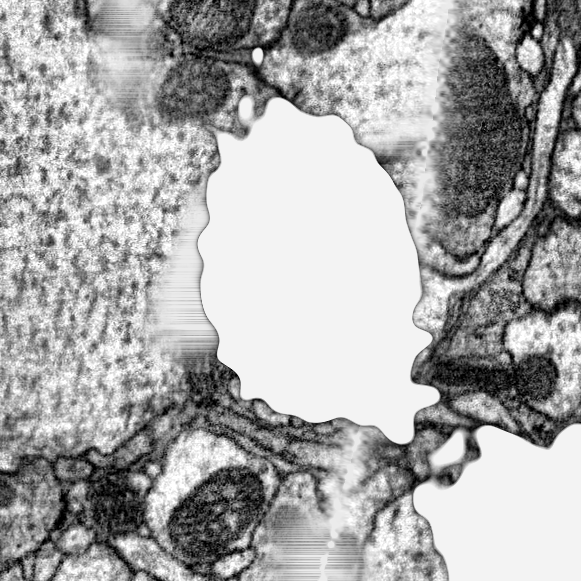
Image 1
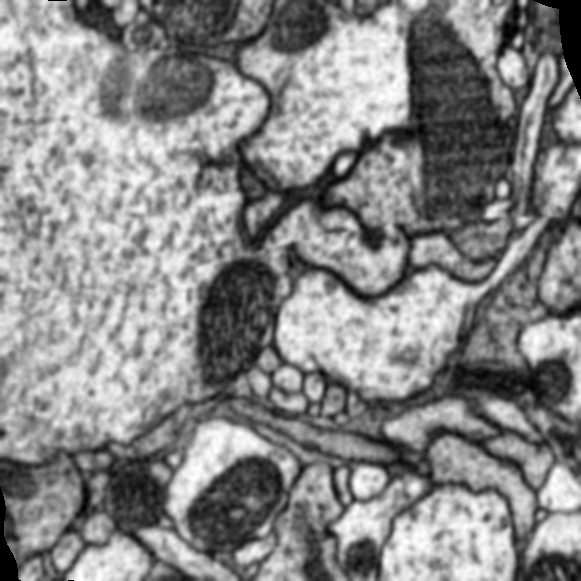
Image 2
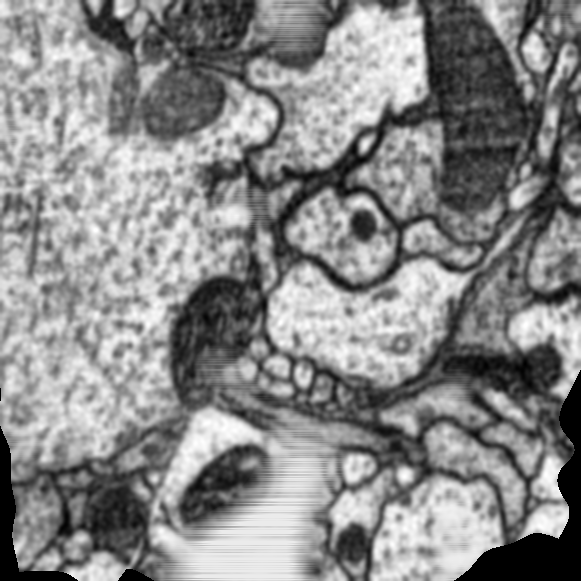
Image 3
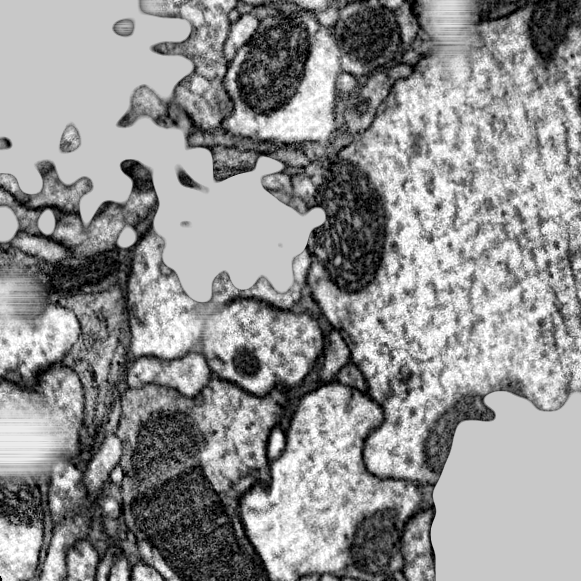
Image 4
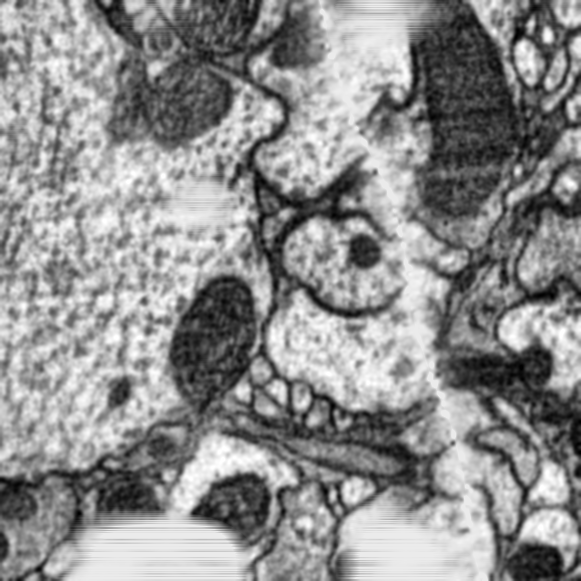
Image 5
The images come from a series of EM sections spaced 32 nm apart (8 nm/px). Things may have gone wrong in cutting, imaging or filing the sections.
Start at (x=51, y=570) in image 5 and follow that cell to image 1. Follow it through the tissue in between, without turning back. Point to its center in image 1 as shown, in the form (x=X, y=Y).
(x=47, y=560)

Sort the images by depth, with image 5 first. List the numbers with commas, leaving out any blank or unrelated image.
5, 4, 3, 2, 1

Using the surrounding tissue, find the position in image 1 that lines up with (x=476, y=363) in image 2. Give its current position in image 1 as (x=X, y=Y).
(x=460, y=357)

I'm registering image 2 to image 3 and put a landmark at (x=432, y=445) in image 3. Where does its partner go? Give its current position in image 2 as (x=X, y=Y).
(x=443, y=457)

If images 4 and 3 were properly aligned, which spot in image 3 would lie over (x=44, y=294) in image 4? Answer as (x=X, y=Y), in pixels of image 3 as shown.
(x=527, y=364)

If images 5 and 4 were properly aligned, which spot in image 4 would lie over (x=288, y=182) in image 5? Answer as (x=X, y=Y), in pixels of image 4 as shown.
(x=339, y=399)

